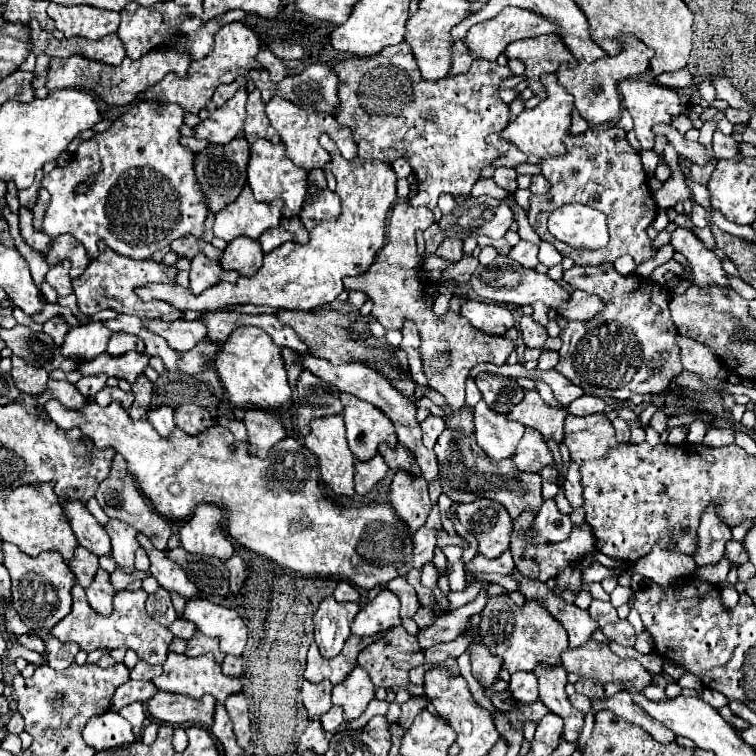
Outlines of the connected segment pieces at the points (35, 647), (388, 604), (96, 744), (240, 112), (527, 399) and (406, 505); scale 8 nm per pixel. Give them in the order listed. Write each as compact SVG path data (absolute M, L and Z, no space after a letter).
M24 634L22 636L16 637L16 639L22 646L30 650L41 654L45 653L45 644L42 639L36 634Z
M381 591L371 603L361 607L357 617L353 619L351 633L359 637L371 637L397 625L401 625L399 599L391 591Z
M107 711L103 715L91 717L83 729L83 741L95 751L129 745L135 743L135 735L131 725L115 711Z
M239 89L233 95L233 99L229 99L223 107L215 109L205 121L193 127L193 137L205 139L215 145L229 143L243 129L245 103L247 103L247 91Z
M535 389L525 391L523 401L511 409L509 417L525 427L533 427L545 439L553 437L557 443L563 439L563 421L567 417L567 411L549 407Z
M395 473L391 483L389 503L395 515L407 525L411 535L425 525L425 519L431 511L427 485L429 483L423 481L423 477L411 477L409 473Z

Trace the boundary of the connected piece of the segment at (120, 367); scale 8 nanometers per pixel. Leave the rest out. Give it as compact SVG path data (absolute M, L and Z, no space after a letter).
M103 353L95 361L87 361L79 365L79 371L83 375L107 373L109 377L117 377L117 379L125 379L127 383L135 383L137 375L141 375L147 365L149 365L149 357L145 353L125 353L119 357L111 357Z

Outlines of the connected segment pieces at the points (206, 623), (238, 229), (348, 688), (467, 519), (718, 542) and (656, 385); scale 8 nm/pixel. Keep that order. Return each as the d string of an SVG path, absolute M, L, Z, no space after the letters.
M191 599L185 607L185 619L207 637L219 637L225 655L239 657L247 645L247 625L235 609L211 603L209 599Z
M245 185L241 195L233 205L227 205L223 211L215 213L215 237L231 243L233 239L245 235L251 239L259 239L263 231L273 229L281 221L283 201L273 203L257 203L251 187Z
M357 665L343 683L333 687L331 701L333 701L333 705L343 709L345 721L353 721L365 711L365 707L373 699L373 695L375 695L375 687L373 687L369 675L365 673L363 667Z
M477 499L457 507L457 517L463 527L479 541L479 553L487 559L499 557L509 549L513 521L501 503Z
M709 505L699 525L699 547L695 553L695 565L715 565L725 555L725 543L731 539L731 529L717 517L715 507Z
M611 263L593 265L593 267L571 267L569 271L563 273L563 279L573 289L581 289L581 291L601 297L601 301L605 303L605 309L601 309L589 321L567 323L567 327L561 331L561 341L563 341L563 347L559 349L561 361L555 369L563 373L569 381L573 381L575 385L583 387L585 393L595 395L599 399L611 397L617 401L629 401L629 397L635 393L639 395L665 393L665 389L675 379L675 373L679 375L683 371L681 361L679 361L679 347L675 343L677 329L669 315L669 301L671 301L669 287L649 277L635 277L635 273L619 275Z

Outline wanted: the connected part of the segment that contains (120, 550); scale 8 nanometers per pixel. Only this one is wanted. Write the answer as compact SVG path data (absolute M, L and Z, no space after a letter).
M111 519L105 525L105 531L111 537L111 545L113 545L111 557L113 557L113 561L117 563L117 567L123 569L123 573L131 575L135 571L135 567L133 567L135 551L139 549L137 531L131 525L127 525L123 521L115 521L115 519Z

